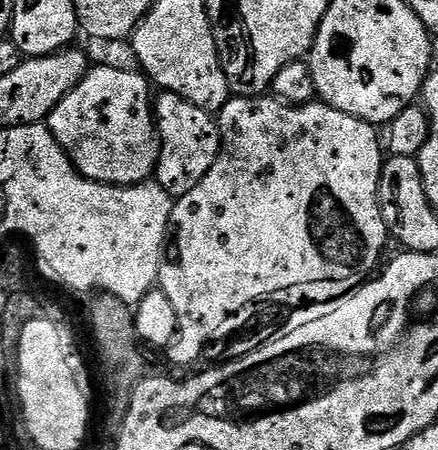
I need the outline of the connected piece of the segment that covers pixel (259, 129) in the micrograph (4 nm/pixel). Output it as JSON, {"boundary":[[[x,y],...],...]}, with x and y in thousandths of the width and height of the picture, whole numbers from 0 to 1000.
{"boundary":[[[619,209],[553,211],[523,218],[518,233],[498,251],[502,284],[502,344],[489,367],[434,420],[434,429],[409,436],[393,453],[393,480],[384,493],[384,529],[374,551],[374,580],[365,587],[363,644],[388,660],[388,678],[397,678],[397,696],[406,704],[404,747],[384,764],[379,787],[402,816],[429,816],[436,807],[459,804],[457,762],[479,742],[482,727],[530,682],[548,682],[548,673],[566,673],[575,656],[603,656],[603,647],[630,647],[630,638],[658,638],[658,629],[696,629],[701,622],[776,620],[788,611],[811,622],[813,611],[831,611],[838,602],[861,600],[858,582],[877,558],[877,538],[888,538],[886,504],[868,471],[868,387],[858,380],[858,344],[872,333],[861,284],[852,276],[826,269],[799,251],[781,251],[751,229],[715,224],[671,238],[648,229]]]}

